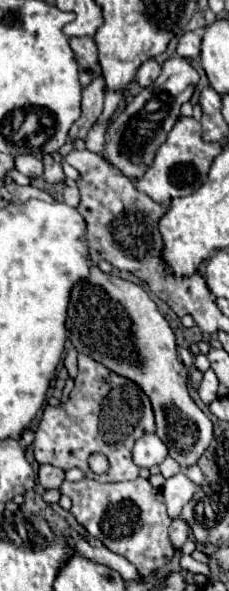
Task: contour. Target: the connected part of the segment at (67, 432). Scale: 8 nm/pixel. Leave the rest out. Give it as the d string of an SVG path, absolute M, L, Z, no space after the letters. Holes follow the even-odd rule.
M79 354L79 374L69 400L57 408L45 408L35 432L33 450L39 464L51 464L61 470L77 466L87 478L97 482L123 482L139 476L139 466L131 460L131 448L139 436L149 432L155 432L155 420L151 402L141 388L127 378L115 376L93 358ZM95 452L103 452L111 462L109 472L101 476L93 474L87 464L87 458Z

